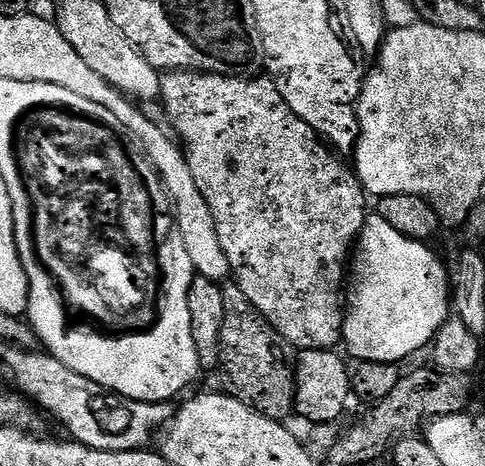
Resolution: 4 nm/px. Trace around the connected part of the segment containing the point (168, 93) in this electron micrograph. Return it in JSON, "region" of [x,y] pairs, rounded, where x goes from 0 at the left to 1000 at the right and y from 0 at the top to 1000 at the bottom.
{"region":[[[346,150],[336,157],[330,174],[328,212],[346,242],[348,262],[365,275],[371,290],[369,307],[379,320],[379,337],[388,343],[392,373],[400,373],[400,391],[408,391],[408,403],[416,408],[416,425],[433,442],[441,459],[441,476],[449,494],[449,515],[458,519],[458,536],[466,536],[470,573],[482,594],[482,607],[524,648],[524,657],[573,708],[577,723],[604,749],[631,747],[682,747],[691,749],[703,736],[709,710],[709,672],[713,667],[713,577],[722,567],[722,552],[730,541],[730,526],[740,517],[742,496],[751,489],[751,476],[763,461],[751,401],[742,397],[742,384],[724,358],[707,352],[703,337],[658,288],[581,210],[581,202],[569,189],[569,174],[559,167],[513,167],[509,163],[454,163],[447,155],[384,155],[377,150]]]}

